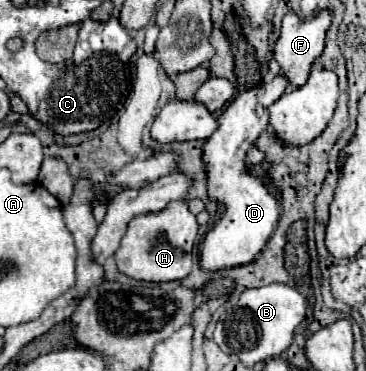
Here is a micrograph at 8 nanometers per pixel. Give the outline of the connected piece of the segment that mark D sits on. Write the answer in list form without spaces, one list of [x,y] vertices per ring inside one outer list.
[[[280,72],[274,76],[274,80],[262,82],[238,94],[220,114],[218,130],[204,144],[204,162],[208,168],[208,198],[226,206],[220,222],[214,224],[214,228],[202,242],[200,262],[206,270],[222,270],[254,262],[278,224],[280,204],[268,190],[266,182],[250,172],[246,154],[254,146],[258,136],[268,128],[268,106],[284,94],[288,84],[288,78]]]

